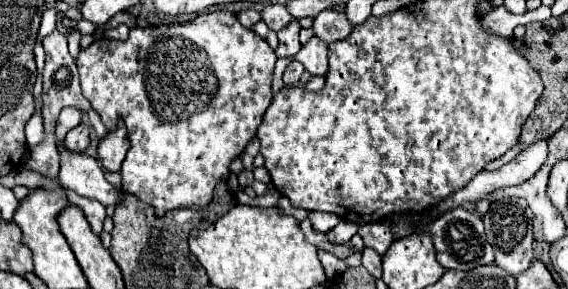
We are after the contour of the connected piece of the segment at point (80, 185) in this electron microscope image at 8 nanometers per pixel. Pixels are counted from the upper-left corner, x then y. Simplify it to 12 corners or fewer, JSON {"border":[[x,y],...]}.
{"border":[[61,151],[59,183],[81,197],[117,207],[111,185],[97,159]]}

